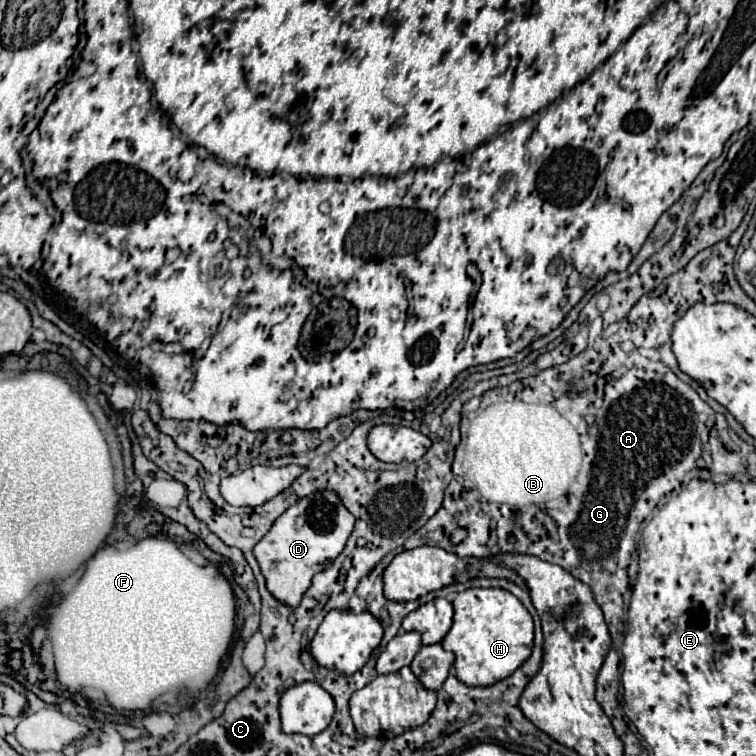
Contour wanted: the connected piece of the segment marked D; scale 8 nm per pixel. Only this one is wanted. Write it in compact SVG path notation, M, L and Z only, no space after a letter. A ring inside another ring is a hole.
M321 490L299 498L289 506L271 526L271 530L255 546L255 558L261 566L261 572L267 580L269 592L289 604L297 606L301 596L309 588L313 574L325 570L345 548L347 538L353 532L355 518L343 506L337 492Z

